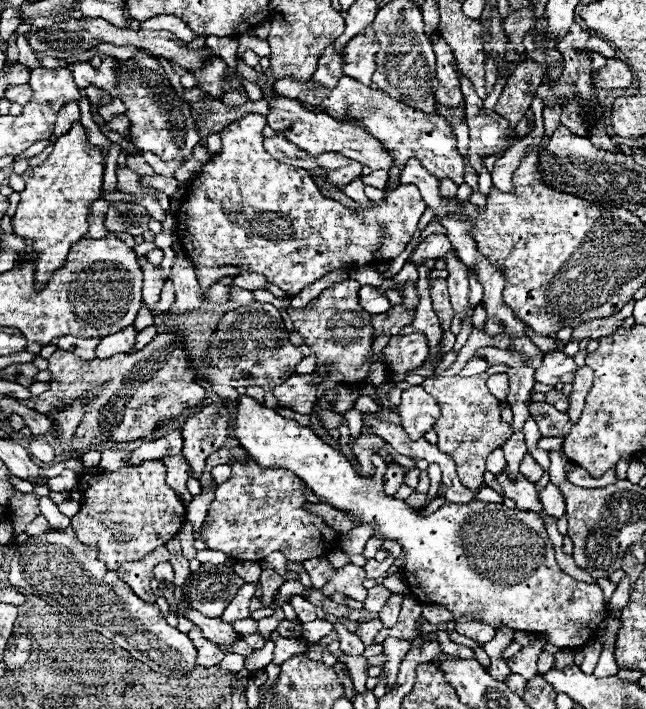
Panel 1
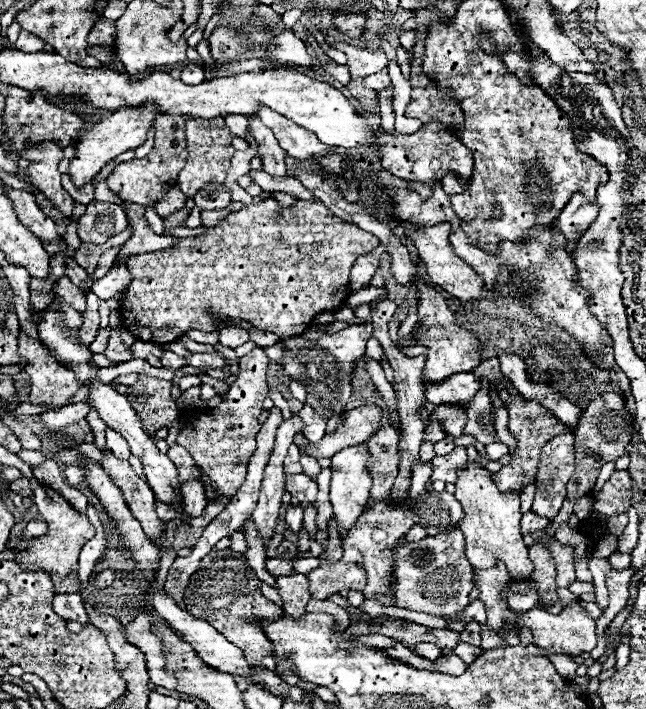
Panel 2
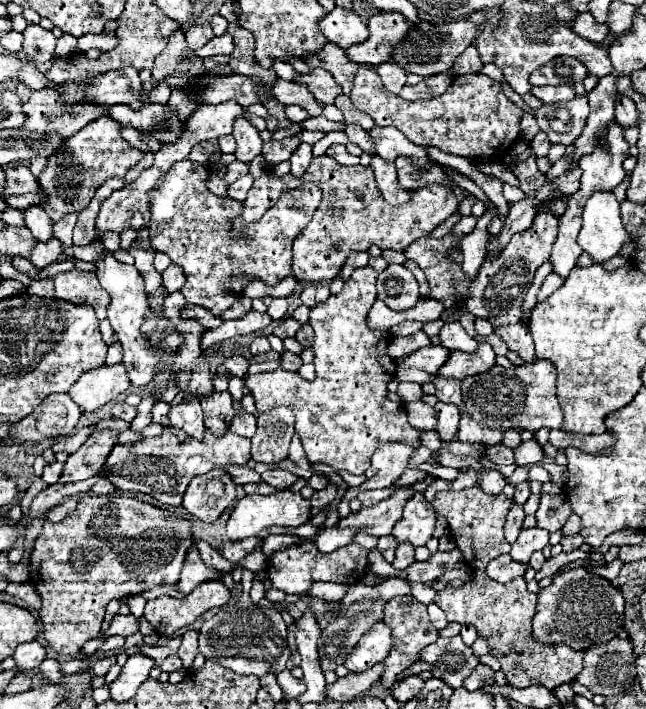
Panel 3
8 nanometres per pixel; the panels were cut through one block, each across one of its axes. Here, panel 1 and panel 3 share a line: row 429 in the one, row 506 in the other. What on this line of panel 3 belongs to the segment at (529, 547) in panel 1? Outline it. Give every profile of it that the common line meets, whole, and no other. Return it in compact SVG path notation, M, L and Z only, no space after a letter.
M276 492L272 496L260 496L260 494L252 494L252 496L244 496L238 500L238 504L234 506L230 520L228 520L228 540L230 542L240 542L244 538L252 538L258 536L262 530L270 528L270 526L300 526L310 518L310 502L304 500L300 494L292 494L292 492Z

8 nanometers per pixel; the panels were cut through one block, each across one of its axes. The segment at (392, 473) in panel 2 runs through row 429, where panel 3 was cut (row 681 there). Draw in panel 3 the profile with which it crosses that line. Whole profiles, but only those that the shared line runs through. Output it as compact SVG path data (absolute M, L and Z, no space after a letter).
M396 596L396 598L388 600L384 606L384 622L392 628L392 650L390 650L388 658L384 660L386 672L382 674L382 684L384 684L384 688L390 688L396 682L396 676L406 666L416 662L420 650L438 640L440 632L432 626L428 612L426 612L426 604L418 602L414 596Z

